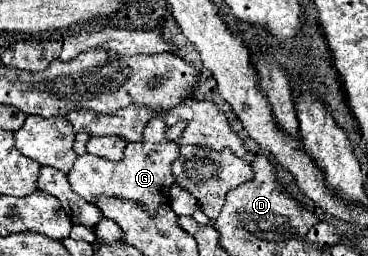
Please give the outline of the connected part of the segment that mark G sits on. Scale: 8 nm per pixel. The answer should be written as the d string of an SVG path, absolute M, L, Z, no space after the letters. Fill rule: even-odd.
M155 118L145 128L141 142L127 144L125 158L121 162L115 164L93 154L83 154L77 156L67 178L73 192L77 192L81 198L85 198L91 204L95 204L95 200L103 196L121 198L121 200L137 202L143 210L155 214L155 210L161 208L163 198L169 198L169 184L175 182L171 174L171 164L177 158L179 158L179 146L165 138L165 124L159 118Z

